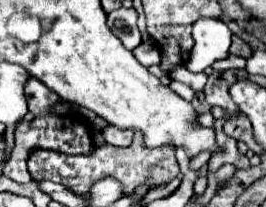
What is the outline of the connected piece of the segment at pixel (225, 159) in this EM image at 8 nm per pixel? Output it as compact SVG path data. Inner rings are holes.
M218 119L215 121L213 128L216 133L216 140L220 150L211 155L208 161L208 169L211 172L216 172L221 166L227 163L235 163L236 160L240 160L240 169L247 169L250 167L250 161L246 155L243 155L238 150L238 141L236 139L230 139L223 131L225 119Z

